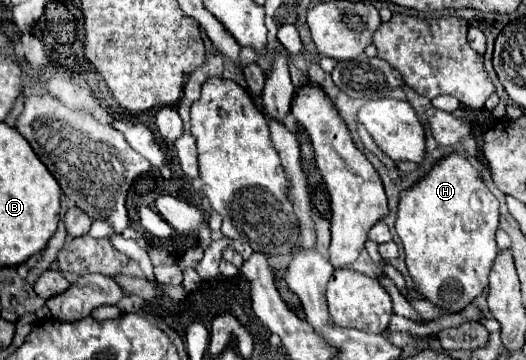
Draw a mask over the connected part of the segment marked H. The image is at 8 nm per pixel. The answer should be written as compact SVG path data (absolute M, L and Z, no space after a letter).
M450 154L440 160L430 174L426 174L412 190L406 190L400 196L396 232L404 244L406 252L406 268L412 276L416 292L430 300L432 304L440 304L444 310L460 312L468 304L472 304L488 286L488 272L496 258L498 246L494 240L494 232L498 230L498 200L484 186L480 174L464 156Z

